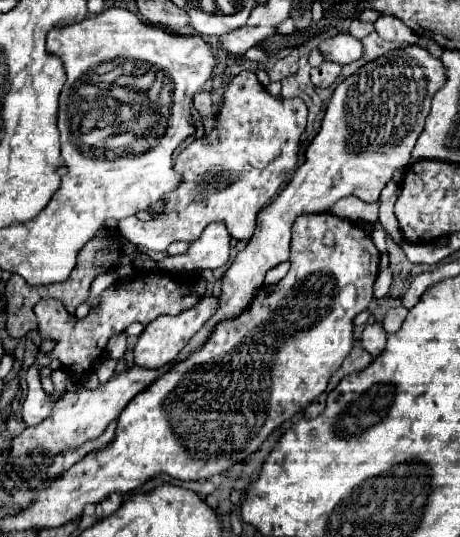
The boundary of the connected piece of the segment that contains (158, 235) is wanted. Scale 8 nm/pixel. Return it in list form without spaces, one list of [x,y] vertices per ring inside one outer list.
[[[241,71],[233,77],[233,81],[223,91],[223,107],[219,119],[211,135],[205,135],[199,141],[193,141],[185,147],[177,163],[181,167],[181,183],[175,189],[175,195],[165,199],[165,211],[145,225],[137,217],[129,217],[119,221],[119,231],[137,247],[145,247],[149,251],[167,251],[173,241],[195,241],[203,233],[203,229],[213,221],[227,223],[229,235],[235,239],[249,239],[255,229],[257,213],[271,203],[271,199],[281,191],[289,173],[295,173],[299,167],[299,149],[301,135],[307,125],[307,105],[303,99],[277,99],[265,91],[265,87],[257,81],[255,71]]]

